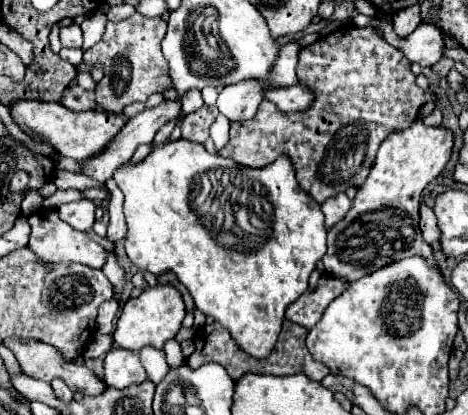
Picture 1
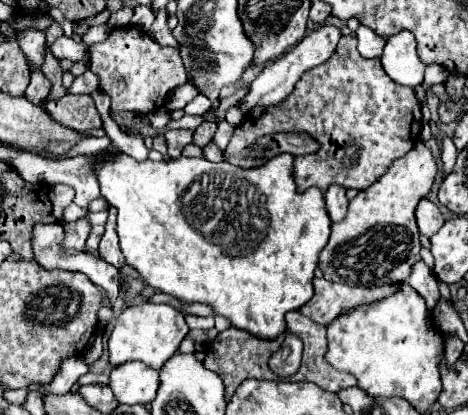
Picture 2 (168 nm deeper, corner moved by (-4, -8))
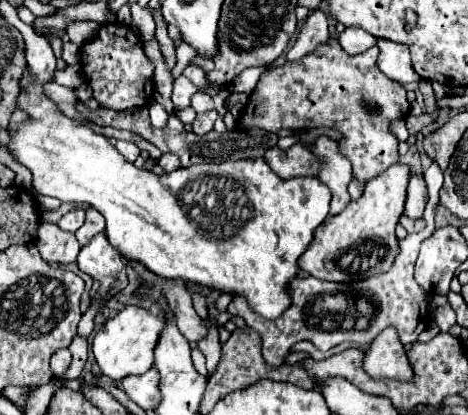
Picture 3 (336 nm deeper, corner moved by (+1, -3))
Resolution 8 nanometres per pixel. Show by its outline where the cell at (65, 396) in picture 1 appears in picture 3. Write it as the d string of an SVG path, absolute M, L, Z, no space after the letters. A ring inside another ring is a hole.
M59 349L59 351L53 353L53 357L51 357L51 371L53 371L55 377L63 375L63 371L67 371L69 365L71 365L69 349Z

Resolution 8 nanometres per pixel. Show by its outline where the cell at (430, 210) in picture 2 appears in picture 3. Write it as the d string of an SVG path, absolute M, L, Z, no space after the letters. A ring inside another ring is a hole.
M413 175L411 177L411 183L407 187L407 203L405 203L405 215L409 219L421 219L423 217L423 211L425 211L425 205L427 205L427 187L425 187L425 181L423 177L417 177Z

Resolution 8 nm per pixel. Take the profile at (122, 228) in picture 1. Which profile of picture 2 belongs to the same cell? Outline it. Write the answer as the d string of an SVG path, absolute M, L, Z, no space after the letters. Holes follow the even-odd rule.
M116 208L108 210L108 222L106 222L106 230L104 236L100 240L100 248L98 248L98 256L102 260L106 260L108 264L112 264L114 268L122 268L126 264L120 246L118 246L118 236L116 236Z

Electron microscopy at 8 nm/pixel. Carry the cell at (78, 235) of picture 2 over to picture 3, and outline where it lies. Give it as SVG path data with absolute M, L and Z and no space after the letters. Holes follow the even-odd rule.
M41 221L41 227L37 231L35 241L41 257L49 263L73 263L81 251L81 245L77 243L75 233L63 231L53 223Z

